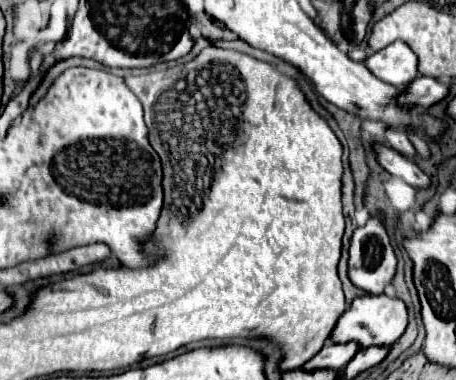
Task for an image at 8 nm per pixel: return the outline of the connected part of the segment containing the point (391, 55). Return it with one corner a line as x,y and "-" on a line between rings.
393,42
387,48
369,54
363,64
371,74
397,88
403,88
417,76
417,56
403,42

